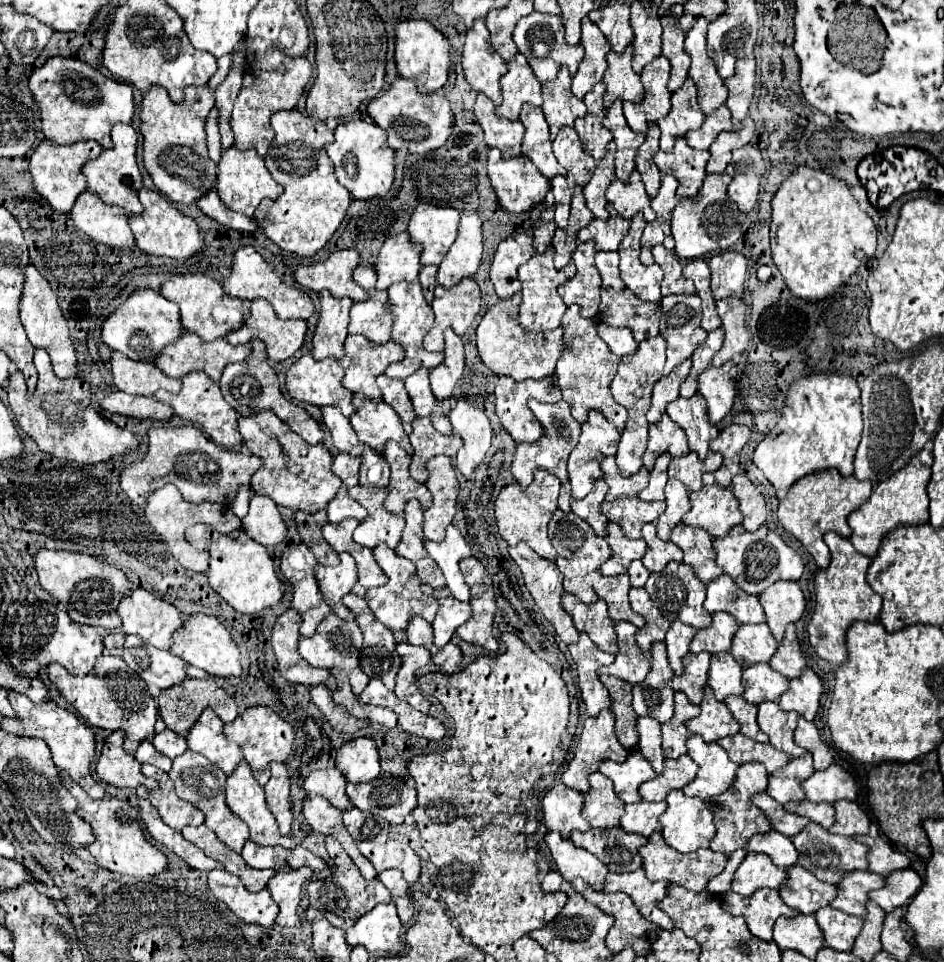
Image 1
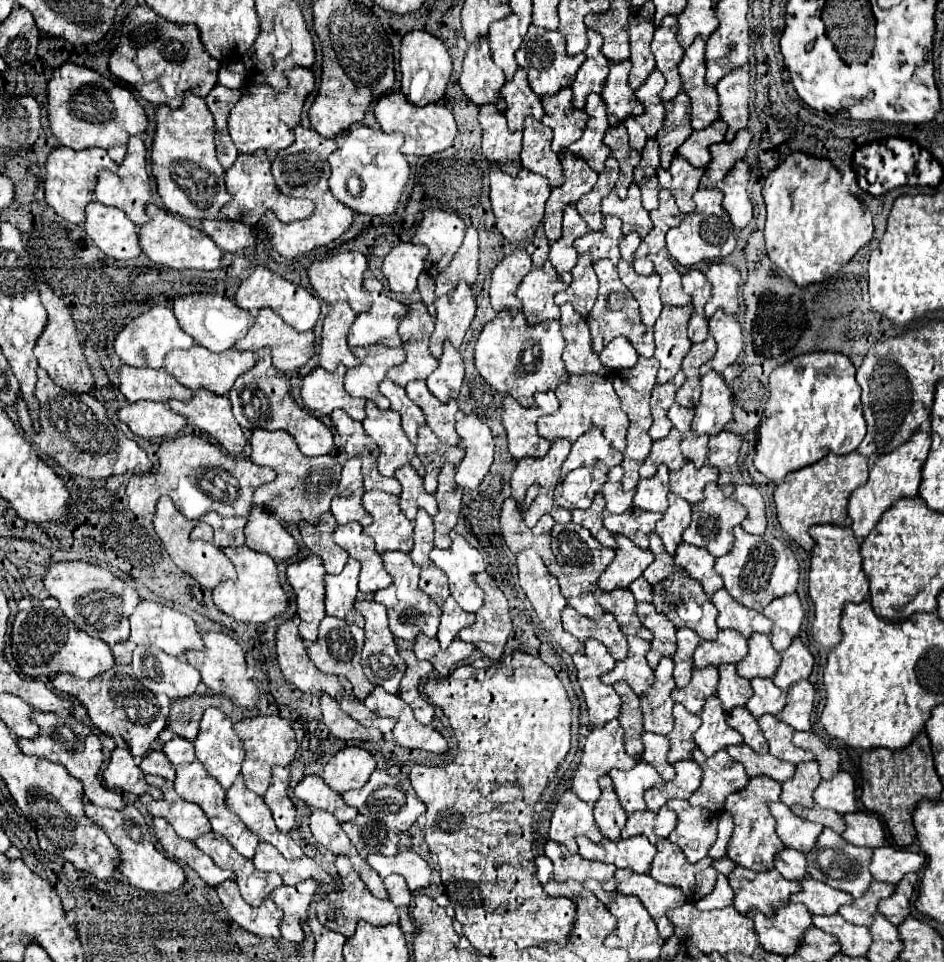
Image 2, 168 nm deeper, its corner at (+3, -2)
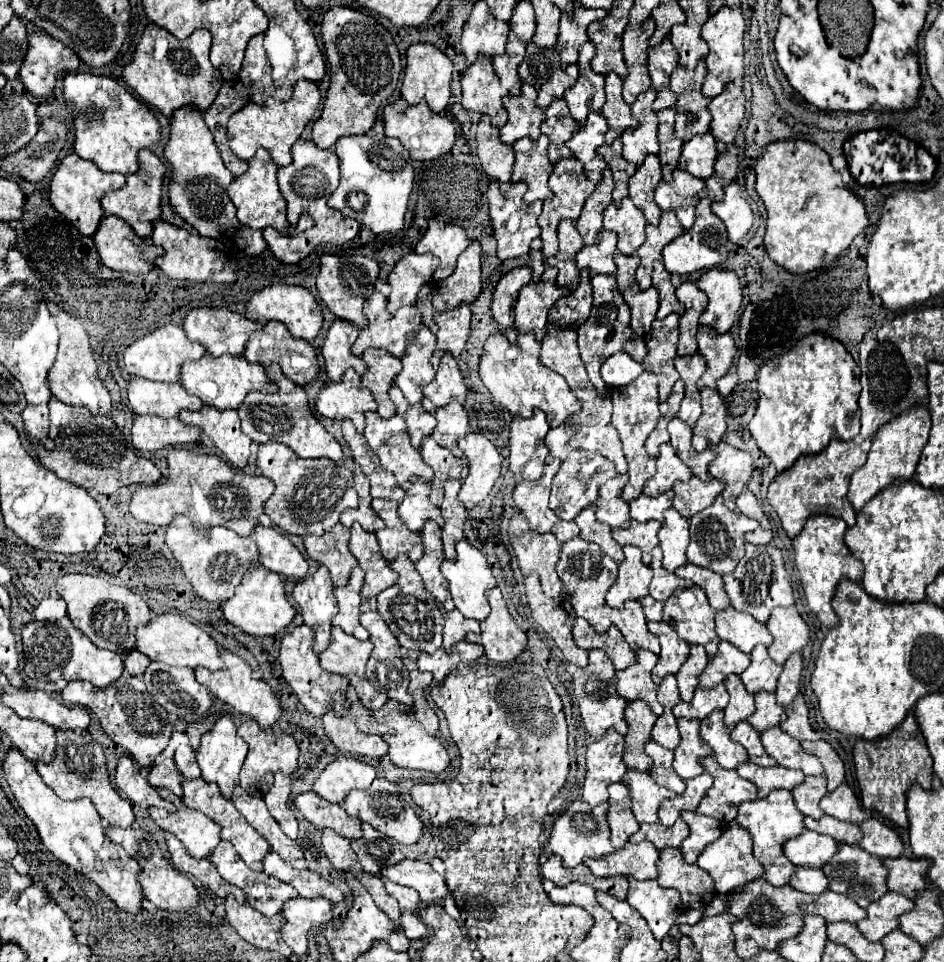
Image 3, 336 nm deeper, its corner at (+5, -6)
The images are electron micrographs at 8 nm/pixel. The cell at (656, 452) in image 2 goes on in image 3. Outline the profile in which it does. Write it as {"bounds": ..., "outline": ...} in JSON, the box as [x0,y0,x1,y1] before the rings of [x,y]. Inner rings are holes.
{"bounds":[644,445,692,495],"outline":[[[660,445],[660,459],[658,459],[658,471],[652,479],[646,481],[644,485],[644,495],[658,495],[664,493],[668,489],[672,489],[672,485],[676,481],[688,481],[692,477],[692,473],[688,471],[688,467],[678,459],[676,451],[672,451],[672,445]]]}

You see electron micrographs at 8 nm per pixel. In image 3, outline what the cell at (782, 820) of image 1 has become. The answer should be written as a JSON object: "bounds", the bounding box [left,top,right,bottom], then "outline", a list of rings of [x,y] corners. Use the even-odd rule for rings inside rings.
{"bounds":[784,831,838,869],"outline":[[[804,831],[802,835],[786,841],[784,845],[784,855],[798,867],[812,867],[812,869],[822,869],[832,855],[836,855],[838,843],[828,837],[820,835],[816,831]]]}

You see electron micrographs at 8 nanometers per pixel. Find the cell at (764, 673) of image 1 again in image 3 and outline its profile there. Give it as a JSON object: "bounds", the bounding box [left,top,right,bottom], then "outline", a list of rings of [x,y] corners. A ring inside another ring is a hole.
{"bounds":[748,693,786,733],"outline":[[[756,693],[754,699],[756,699],[756,711],[752,717],[748,717],[748,723],[758,733],[762,733],[762,731],[766,731],[766,729],[770,729],[786,719],[784,707],[776,703],[772,693]]]}

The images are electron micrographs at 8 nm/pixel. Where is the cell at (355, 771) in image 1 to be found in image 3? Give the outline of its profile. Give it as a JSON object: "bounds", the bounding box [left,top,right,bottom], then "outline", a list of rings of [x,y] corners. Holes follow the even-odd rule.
{"bounds":[312,757,376,803],"outline":[[[340,757],[326,765],[314,781],[312,791],[330,803],[342,803],[348,791],[368,789],[376,779],[376,769],[354,757]]]}

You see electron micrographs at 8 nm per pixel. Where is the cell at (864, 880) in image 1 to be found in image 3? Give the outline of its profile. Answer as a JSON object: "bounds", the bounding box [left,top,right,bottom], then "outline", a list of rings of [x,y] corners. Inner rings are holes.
{"bounds":[858,891,914,943],"outline":[[[888,891],[882,899],[874,901],[868,907],[868,917],[864,921],[860,921],[858,927],[866,939],[878,943],[884,939],[884,935],[898,929],[900,915],[912,911],[912,905],[914,905],[914,901],[906,899],[904,895],[896,895],[896,893]]]}

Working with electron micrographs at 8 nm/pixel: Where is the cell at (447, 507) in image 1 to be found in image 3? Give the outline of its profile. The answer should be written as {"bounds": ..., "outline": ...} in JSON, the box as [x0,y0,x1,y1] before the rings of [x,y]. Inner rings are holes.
{"bounds":[442,481,468,561],"outline":[[[448,481],[444,485],[444,503],[442,503],[442,517],[444,517],[444,527],[442,527],[442,541],[444,541],[444,551],[448,561],[456,561],[456,549],[454,545],[464,537],[464,523],[468,519],[464,503],[458,499],[462,483],[460,481]]]}

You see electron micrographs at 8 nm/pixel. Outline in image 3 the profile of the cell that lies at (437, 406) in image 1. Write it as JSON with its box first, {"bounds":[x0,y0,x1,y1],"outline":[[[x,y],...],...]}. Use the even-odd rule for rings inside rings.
{"bounds":[422,399,468,457],"outline":[[[422,399],[422,407],[434,415],[434,419],[438,421],[432,439],[450,449],[456,457],[462,457],[464,453],[458,447],[458,439],[468,435],[468,413],[462,407],[462,403],[458,403],[456,399],[452,399],[452,403],[444,405],[444,407],[434,407],[428,399]]]}

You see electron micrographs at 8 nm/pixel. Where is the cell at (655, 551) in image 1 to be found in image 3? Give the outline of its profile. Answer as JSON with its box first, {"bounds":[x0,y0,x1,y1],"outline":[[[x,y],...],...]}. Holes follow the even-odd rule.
{"bounds":[650,547,692,603],"outline":[[[656,547],[652,551],[652,569],[654,569],[654,579],[652,579],[652,585],[650,585],[650,595],[656,601],[664,603],[664,601],[668,601],[668,597],[672,595],[672,591],[684,589],[684,587],[692,587],[690,581],[680,579],[674,573],[668,573],[662,567],[662,549],[660,547]]]}

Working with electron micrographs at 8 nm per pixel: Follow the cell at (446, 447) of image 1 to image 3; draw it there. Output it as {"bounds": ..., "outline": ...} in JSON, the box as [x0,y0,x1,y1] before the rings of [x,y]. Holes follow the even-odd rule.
{"bounds":[420,437,468,507],"outline":[[[428,437],[422,443],[420,449],[424,461],[434,469],[434,481],[432,481],[432,493],[430,493],[430,501],[432,505],[440,507],[442,499],[444,499],[444,483],[448,479],[466,479],[468,475],[468,463],[464,459],[454,457],[448,449],[440,447],[434,443],[432,437]]]}

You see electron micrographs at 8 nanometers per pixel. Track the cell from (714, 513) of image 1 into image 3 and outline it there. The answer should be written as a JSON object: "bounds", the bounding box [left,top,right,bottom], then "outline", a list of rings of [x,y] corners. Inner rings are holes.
{"bounds":[688,495,758,575],"outline":[[[718,495],[714,505],[710,505],[706,511],[696,513],[690,519],[690,545],[688,545],[688,563],[694,563],[698,567],[708,567],[714,573],[728,575],[736,569],[736,563],[744,557],[744,545],[746,539],[744,535],[748,531],[754,531],[758,523],[754,519],[748,519],[742,515],[738,509],[730,511],[724,503],[722,497]]]}

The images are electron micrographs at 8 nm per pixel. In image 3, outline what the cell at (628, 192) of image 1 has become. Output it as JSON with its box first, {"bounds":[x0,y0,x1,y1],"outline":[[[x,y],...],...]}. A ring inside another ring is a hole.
{"bounds":[604,197,646,255],"outline":[[[626,197],[620,205],[610,203],[604,211],[604,229],[616,233],[618,251],[624,255],[634,255],[644,243],[646,219],[640,209]]]}

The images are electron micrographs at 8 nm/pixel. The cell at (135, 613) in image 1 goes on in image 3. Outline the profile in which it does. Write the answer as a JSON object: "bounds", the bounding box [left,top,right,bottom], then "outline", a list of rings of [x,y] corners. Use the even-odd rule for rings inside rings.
{"bounds":[136,615,224,671],"outline":[[[160,615],[158,619],[140,625],[136,629],[136,645],[138,651],[142,651],[150,661],[162,661],[166,665],[192,667],[192,669],[206,667],[210,671],[224,667],[220,659],[220,647],[216,645],[216,641],[208,633],[202,633],[198,625],[190,623],[182,615]]]}

